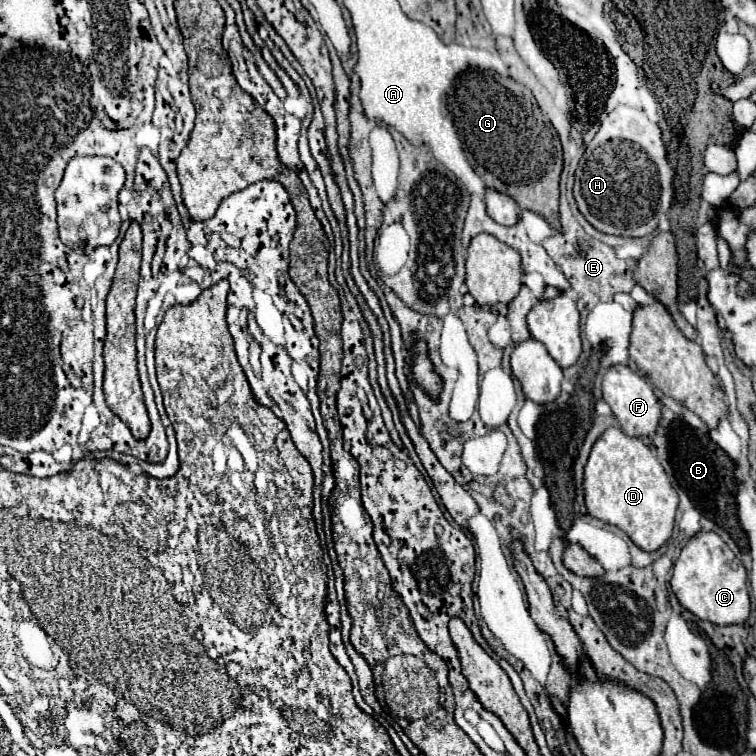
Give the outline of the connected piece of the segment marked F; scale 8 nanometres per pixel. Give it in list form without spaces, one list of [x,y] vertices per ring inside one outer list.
[[[611,366],[603,376],[603,400],[611,406],[621,430],[633,438],[651,438],[659,428],[661,402],[647,378],[639,376],[629,366]]]

